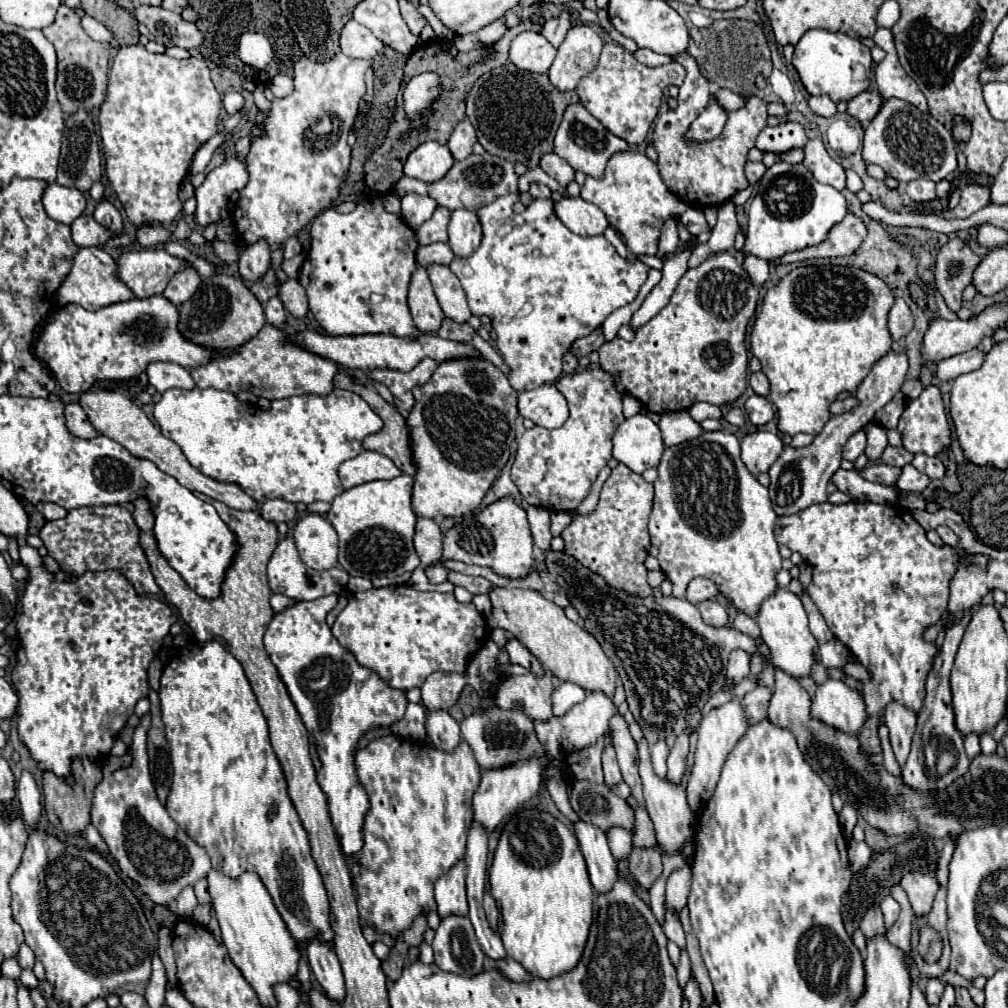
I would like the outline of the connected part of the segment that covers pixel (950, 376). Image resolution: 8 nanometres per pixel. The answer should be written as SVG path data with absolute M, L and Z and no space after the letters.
M973 348L969 352L941 360L937 364L937 376L939 376L939 380L955 380L961 374L967 374L967 372L981 368L983 360L985 360L985 354L979 348Z

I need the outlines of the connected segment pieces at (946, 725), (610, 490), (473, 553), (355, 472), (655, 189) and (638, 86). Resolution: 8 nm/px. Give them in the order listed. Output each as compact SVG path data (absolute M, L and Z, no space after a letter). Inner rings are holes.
M971 610L963 612L959 620L951 622L945 630L945 642L937 654L937 660L933 664L933 670L927 678L927 698L917 714L917 732L913 736L911 754L907 758L907 764L903 766L903 784L913 790L923 792L943 792L947 786L951 786L957 778L961 778L969 770L969 758L963 748L963 736L955 728L955 716L951 706L951 690L949 690L949 672L953 666L953 658L957 652L957 646L961 644L961 638L965 634L965 628L971 620ZM935 670L941 672L941 682L935 680ZM921 732L921 740L919 740Z
M619 464L603 484L597 508L591 514L571 512L573 522L561 532L561 538L565 540L565 552L591 572L603 576L607 586L637 598L651 596L653 588L647 584L645 568L645 558L651 548L647 532L651 506L653 484L641 474L631 472L625 464Z
M505 496L485 506L481 512L449 528L443 536L443 556L439 562L457 560L465 564L489 566L497 574L517 580L525 578L527 572L531 570L533 566L531 552L533 552L533 534L527 520L527 512L517 504L513 496Z
M363 450L359 456L345 460L339 466L339 478L345 490L373 482L373 480L391 480L401 476L401 470L383 454L373 450Z
M635 150L615 152L607 162L607 170L601 180L587 176L585 184L581 186L581 198L603 210L609 224L623 236L627 248L635 258L645 254L655 256L659 230L665 218L679 216L679 212L687 210L687 204L683 204L683 200L667 192L667 186L659 176L657 164L649 160L643 152Z
M607 42L599 56L599 62L591 74L579 80L575 92L581 104L617 138L625 140L629 146L637 146L645 140L657 112L661 106L663 90L671 84L683 84L685 68L677 62L665 66L645 66L631 52L615 42Z

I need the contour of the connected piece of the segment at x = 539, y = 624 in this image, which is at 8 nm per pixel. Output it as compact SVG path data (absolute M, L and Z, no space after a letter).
M515 586L505 588L491 588L489 600L493 606L491 616L487 618L487 624L491 628L503 628L517 640L521 640L533 656L537 656L545 670L553 672L559 680L569 680L585 690L601 690L607 696L615 690L617 670L603 652L601 644L587 634L581 626L571 622L563 608L559 608L555 602L547 600L537 590L525 590Z

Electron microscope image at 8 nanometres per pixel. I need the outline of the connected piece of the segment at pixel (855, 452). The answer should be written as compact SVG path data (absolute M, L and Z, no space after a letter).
M859 430L855 436L851 436L847 440L847 444L843 446L843 460L849 460L849 462L855 462L857 456L865 450L865 432Z

